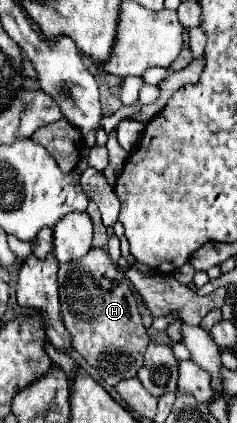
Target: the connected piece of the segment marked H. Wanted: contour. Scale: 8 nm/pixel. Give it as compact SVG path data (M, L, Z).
M91 248L83 262L61 264L59 294L61 316L73 336L73 348L99 372L101 380L109 386L117 386L125 378L135 378L143 366L149 336L141 324L133 286L111 262L109 254L103 248Z

